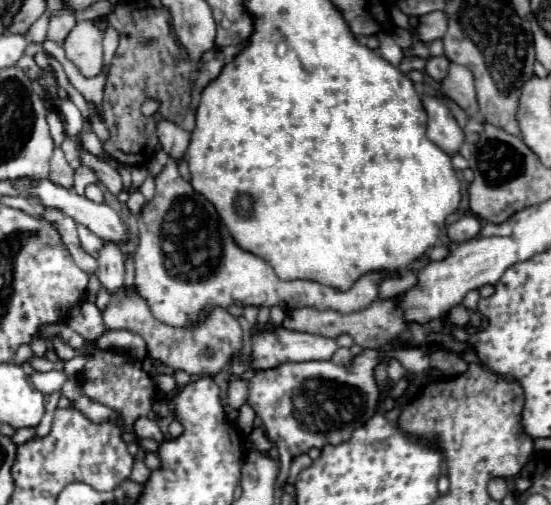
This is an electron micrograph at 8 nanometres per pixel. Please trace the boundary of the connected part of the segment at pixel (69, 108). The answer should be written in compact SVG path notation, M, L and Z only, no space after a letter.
M55 99L51 104L57 107L63 114L67 122L67 134L70 136L77 135L83 127L82 116L77 107L71 100Z

